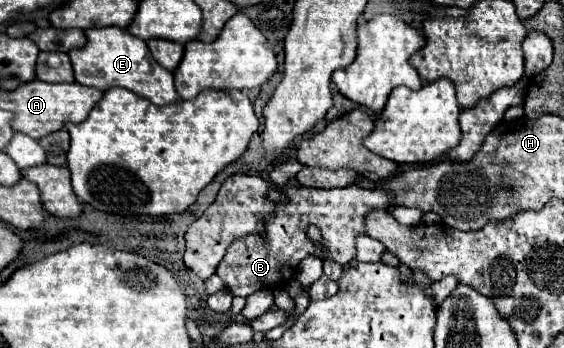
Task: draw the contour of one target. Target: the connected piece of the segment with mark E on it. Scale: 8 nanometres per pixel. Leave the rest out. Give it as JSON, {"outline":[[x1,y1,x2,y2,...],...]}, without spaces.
{"outline":[[116,26,108,28,92,28,86,32,86,46,70,50,70,60,74,66,76,82,84,86,92,86,98,90,110,90,114,86,128,88,134,94,148,98,156,106,174,104,178,100,176,88,174,88,174,76,172,72,164,70,150,54,144,40,128,34,126,30,120,30]]}

